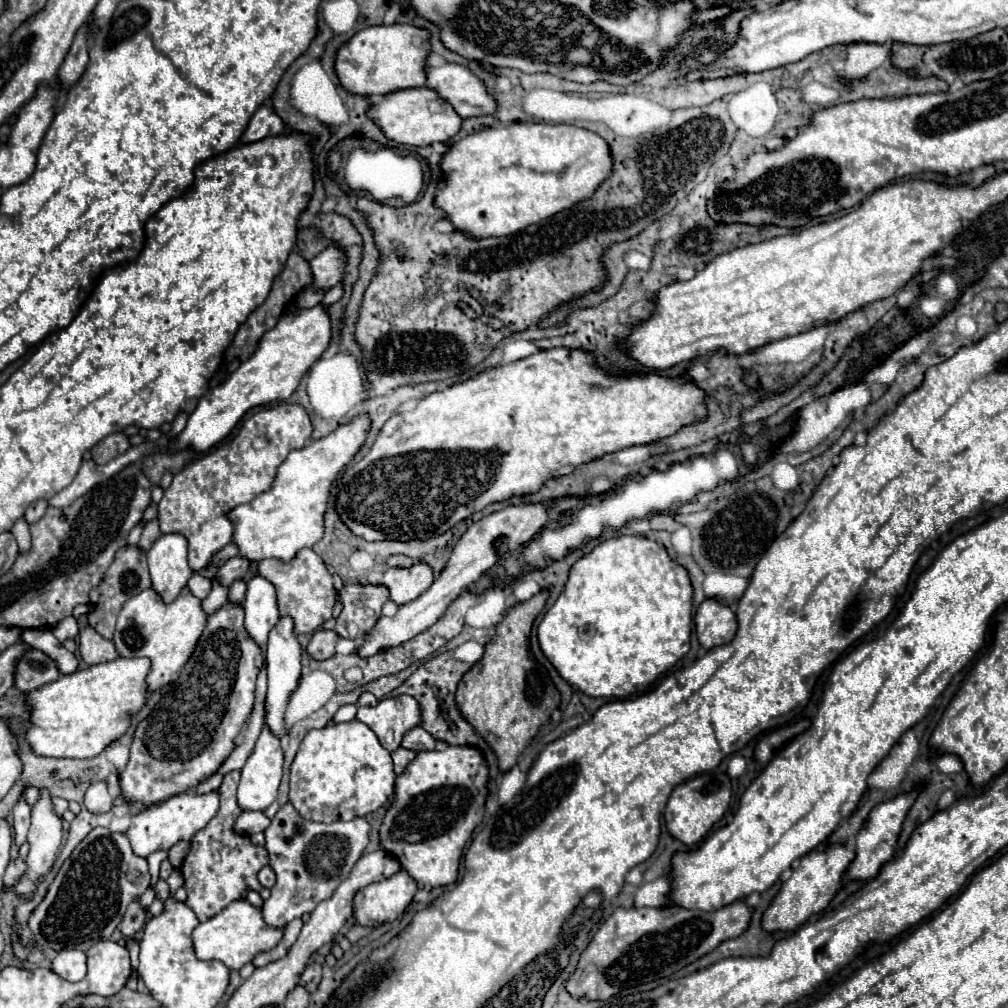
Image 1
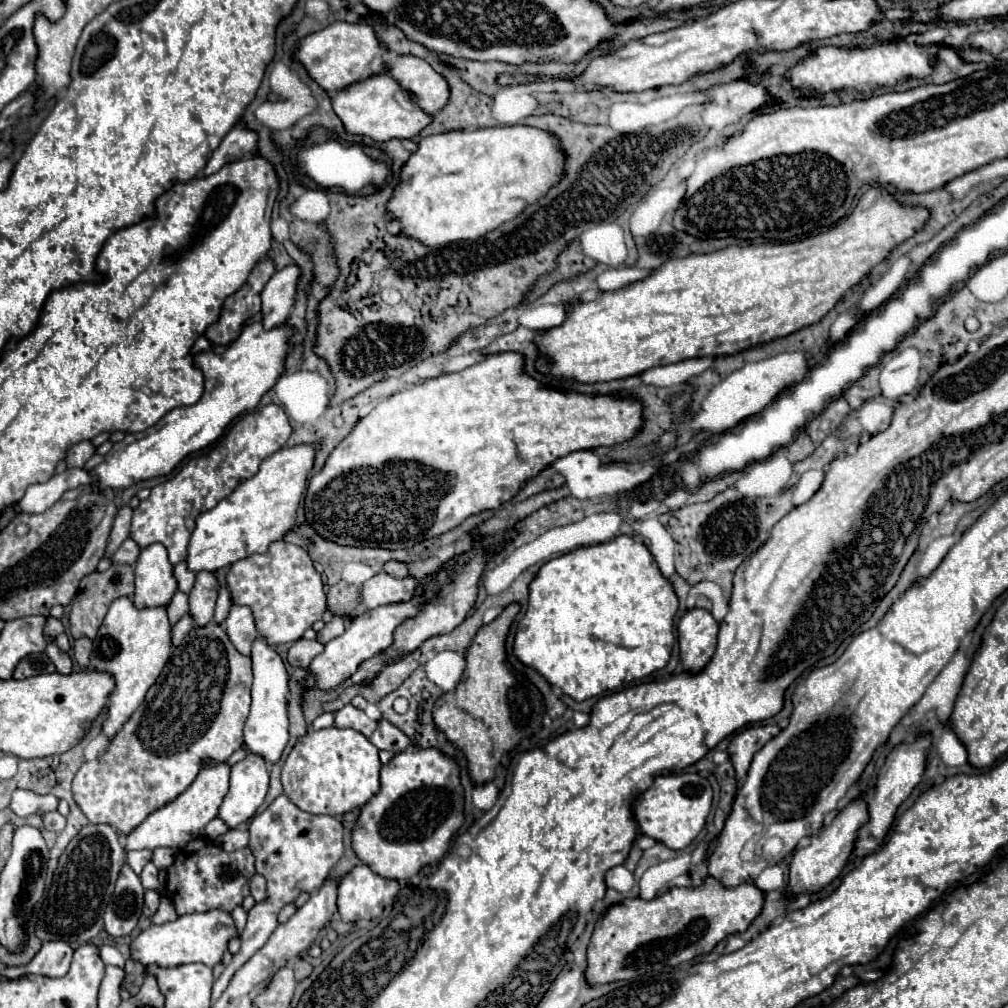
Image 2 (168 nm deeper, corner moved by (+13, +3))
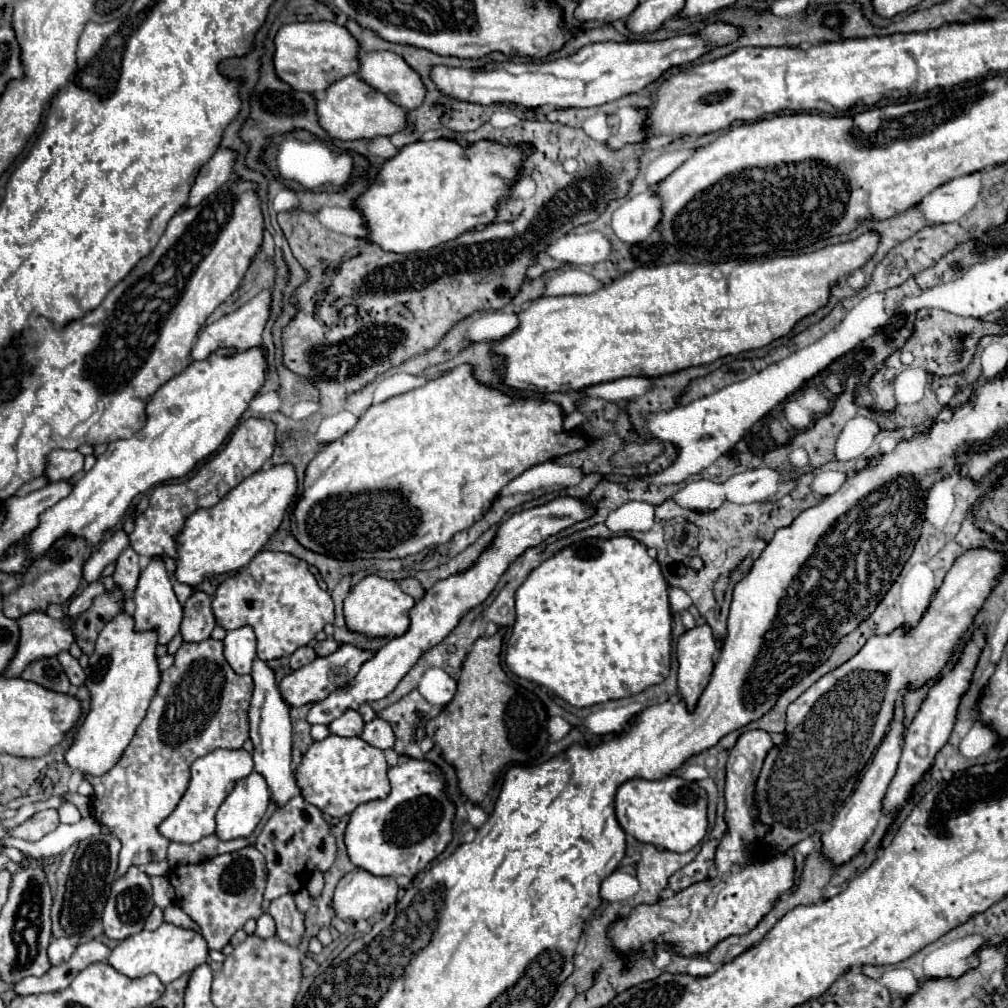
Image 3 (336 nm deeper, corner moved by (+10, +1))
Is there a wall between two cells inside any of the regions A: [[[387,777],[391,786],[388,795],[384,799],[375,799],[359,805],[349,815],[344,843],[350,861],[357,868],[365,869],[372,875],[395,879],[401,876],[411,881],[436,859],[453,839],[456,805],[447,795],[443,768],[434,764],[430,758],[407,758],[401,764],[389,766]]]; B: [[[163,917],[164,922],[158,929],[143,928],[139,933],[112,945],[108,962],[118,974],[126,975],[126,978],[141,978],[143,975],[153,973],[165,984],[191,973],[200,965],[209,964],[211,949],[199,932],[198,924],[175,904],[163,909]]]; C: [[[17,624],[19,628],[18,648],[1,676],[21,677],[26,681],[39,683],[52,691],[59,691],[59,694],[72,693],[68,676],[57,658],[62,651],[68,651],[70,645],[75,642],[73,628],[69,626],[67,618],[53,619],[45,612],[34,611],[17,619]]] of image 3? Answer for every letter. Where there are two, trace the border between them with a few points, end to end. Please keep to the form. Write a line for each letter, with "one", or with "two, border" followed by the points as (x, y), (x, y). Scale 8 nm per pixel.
A: one
B: two, border (164, 922), (172, 922), (198, 931)
C: two, border (56, 656), (36, 658), (21, 672), (21, 676)

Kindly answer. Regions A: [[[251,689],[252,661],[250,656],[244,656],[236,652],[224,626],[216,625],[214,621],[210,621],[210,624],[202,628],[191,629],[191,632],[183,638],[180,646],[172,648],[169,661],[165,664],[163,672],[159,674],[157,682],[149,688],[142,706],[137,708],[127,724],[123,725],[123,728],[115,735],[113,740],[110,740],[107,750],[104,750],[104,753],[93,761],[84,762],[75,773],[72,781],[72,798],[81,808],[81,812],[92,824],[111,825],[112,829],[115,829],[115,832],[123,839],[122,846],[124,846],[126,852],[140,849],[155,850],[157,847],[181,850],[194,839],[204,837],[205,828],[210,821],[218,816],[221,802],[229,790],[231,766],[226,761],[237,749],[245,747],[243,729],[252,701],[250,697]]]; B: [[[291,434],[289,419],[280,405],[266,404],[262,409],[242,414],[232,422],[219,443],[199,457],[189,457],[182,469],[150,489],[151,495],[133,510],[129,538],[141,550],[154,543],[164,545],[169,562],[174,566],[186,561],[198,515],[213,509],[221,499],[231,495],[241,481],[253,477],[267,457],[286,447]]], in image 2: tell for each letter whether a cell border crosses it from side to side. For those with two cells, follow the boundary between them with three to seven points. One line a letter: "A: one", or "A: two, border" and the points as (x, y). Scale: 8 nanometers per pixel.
A: two, border (225, 761), (204, 758), (198, 773), (185, 790), (173, 800), (153, 810), (122, 838)
B: one

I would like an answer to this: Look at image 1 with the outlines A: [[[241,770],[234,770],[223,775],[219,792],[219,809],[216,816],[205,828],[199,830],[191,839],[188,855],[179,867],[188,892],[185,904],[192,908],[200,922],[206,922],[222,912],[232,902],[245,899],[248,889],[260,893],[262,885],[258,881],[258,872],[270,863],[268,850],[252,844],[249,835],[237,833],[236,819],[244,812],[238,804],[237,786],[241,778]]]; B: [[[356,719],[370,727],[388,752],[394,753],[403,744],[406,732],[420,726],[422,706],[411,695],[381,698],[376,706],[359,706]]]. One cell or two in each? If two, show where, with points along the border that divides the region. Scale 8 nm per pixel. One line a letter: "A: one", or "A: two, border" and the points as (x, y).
A: one
B: one

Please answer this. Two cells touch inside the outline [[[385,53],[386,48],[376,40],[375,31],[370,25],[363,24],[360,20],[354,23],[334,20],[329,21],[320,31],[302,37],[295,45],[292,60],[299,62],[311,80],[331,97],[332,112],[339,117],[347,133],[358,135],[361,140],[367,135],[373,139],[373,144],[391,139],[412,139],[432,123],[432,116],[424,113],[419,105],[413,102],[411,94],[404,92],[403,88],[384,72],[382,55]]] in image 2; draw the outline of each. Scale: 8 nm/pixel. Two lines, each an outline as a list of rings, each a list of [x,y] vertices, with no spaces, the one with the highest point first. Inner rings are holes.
[[[360,20],[354,23],[342,21],[329,21],[320,31],[302,37],[295,45],[292,60],[304,67],[311,80],[315,81],[332,97],[340,89],[384,72],[382,55],[386,53],[383,44],[376,40],[375,31],[368,24]]]
[[[385,72],[351,83],[334,94],[330,101],[332,112],[339,117],[345,131],[360,136],[361,140],[367,135],[373,139],[373,144],[391,139],[412,139],[432,123],[432,116],[424,113],[413,102],[411,94],[404,92]]]

